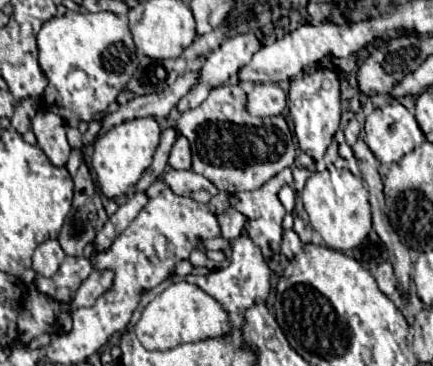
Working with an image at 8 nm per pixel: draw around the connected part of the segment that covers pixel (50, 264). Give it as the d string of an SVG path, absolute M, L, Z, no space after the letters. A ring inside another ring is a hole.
M56 239L44 241L42 245L38 245L38 249L34 251L32 257L32 269L44 277L52 277L58 271L58 265L64 259L64 251L60 247L60 243Z

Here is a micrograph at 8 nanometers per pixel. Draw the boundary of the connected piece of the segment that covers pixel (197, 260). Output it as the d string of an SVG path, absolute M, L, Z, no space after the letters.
M194 251L194 253L190 255L190 263L192 263L194 267L206 267L210 271L221 268L219 263L210 261L210 259L206 257L206 253L204 253L204 251Z

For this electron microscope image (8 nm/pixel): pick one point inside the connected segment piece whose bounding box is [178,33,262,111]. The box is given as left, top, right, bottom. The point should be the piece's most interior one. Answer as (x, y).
(223, 63)

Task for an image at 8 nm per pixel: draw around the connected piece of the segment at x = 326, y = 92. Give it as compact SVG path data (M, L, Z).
M320 69L310 75L298 77L290 83L288 91L288 105L290 115L294 121L294 133L298 137L298 145L304 153L308 153L314 161L322 159L328 145L334 139L334 133L338 131L342 107L340 107L340 81L338 75L330 69Z

